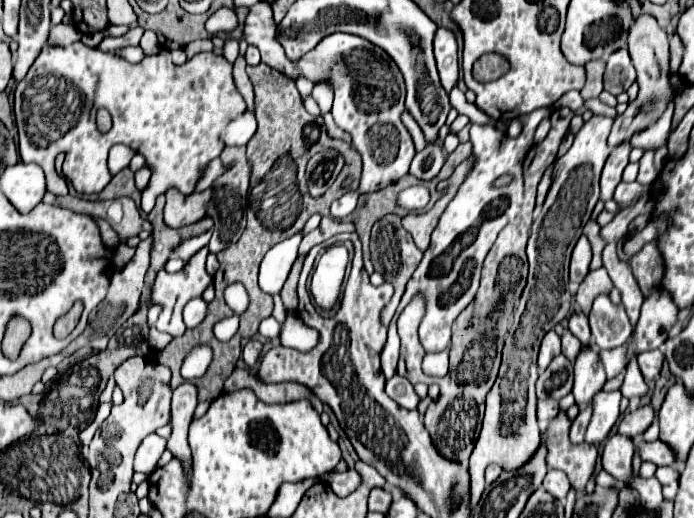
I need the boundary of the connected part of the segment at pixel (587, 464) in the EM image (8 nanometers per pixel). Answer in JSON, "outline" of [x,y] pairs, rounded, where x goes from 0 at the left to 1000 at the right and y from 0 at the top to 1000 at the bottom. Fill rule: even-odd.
{"outline":[[[807,793],[781,832],[781,840],[787,844],[787,898],[813,909],[821,925],[824,944],[834,954],[856,913],[862,867],[850,855],[824,859],[820,849],[823,819],[816,795]]]}

